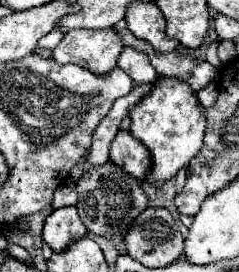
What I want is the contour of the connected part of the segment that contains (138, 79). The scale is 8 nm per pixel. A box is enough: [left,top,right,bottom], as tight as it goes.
[118,47,156,83]

